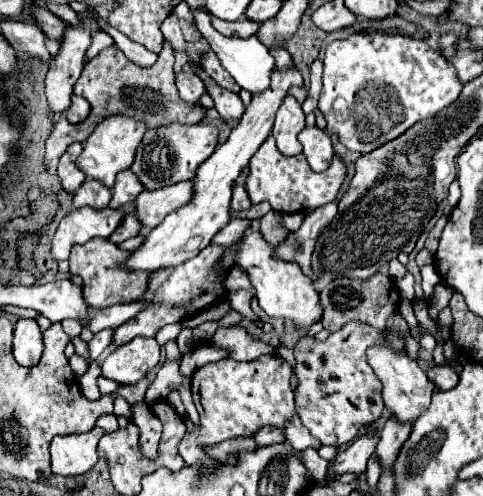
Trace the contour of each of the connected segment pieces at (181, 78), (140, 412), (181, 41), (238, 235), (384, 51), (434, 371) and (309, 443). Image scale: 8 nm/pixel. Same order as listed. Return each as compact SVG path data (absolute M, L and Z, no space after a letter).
M181 70L177 74L175 82L177 82L177 90L179 90L181 100L187 100L189 104L199 104L199 98L207 92L203 80L191 70Z
M133 404L133 418L131 422L135 422L141 430L141 450L147 458L155 458L157 456L157 446L159 446L159 438L161 438L161 420L151 412L151 408L147 404Z
M171 14L165 22L163 22L163 34L165 34L165 40L179 52L185 52L185 38L181 34L181 28L179 28L179 18L175 14Z
M231 218L229 220L229 224L225 226L225 228L221 228L219 232L217 232L217 236L211 240L213 244L219 244L219 246L225 246L225 248L229 248L229 246L233 246L233 244L237 244L239 240L243 240L243 236L245 236L245 232L247 232L247 228L251 226L251 220L243 220L243 218Z
M381 32L351 34L349 38L335 40L325 48L323 64L325 70L319 110L327 120L327 128L339 136L341 144L361 154L369 154L381 144L395 140L415 122L433 118L435 114L451 106L459 98L463 88L445 56L433 50L425 40L417 40L411 36L387 36Z
M451 364L445 366L433 366L427 370L427 376L439 390L451 390L457 384L457 372Z
M293 416L291 422L287 422L285 438L287 438L287 442L289 442L295 450L299 450L299 452L305 450L305 448L315 448L315 450L321 448L319 440L315 440L315 438L311 436L311 432L307 432L307 428L303 428L299 416Z

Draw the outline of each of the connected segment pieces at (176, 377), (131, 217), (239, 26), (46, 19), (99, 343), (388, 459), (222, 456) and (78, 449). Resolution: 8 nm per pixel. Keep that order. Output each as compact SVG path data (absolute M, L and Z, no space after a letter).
M181 358L167 360L167 362L161 364L161 368L157 372L157 378L149 386L145 402L149 406L153 406L153 400L167 400L169 392L179 390L181 386L189 386L191 384L189 380L191 380L191 376L185 376L181 372Z
M127 212L125 218L121 220L121 224L117 226L117 230L109 236L109 240L111 240L113 244L121 244L121 242L125 242L127 238L137 236L139 232L141 232L141 224L139 224L137 216L135 216L133 212Z
M213 18L213 28L217 32L221 32L223 36L237 36L237 38L249 38L253 34L257 34L259 30L259 22L243 18L243 20L235 20L235 22L227 22L221 18Z
M33 8L33 14L37 18L37 24L43 26L43 32L57 42L63 42L63 34L69 28L69 24L65 24L59 16L55 16L53 12L49 12L47 8Z
M101 330L91 338L91 342L89 342L91 360L95 360L111 344L111 336L113 336L113 330Z
M387 420L383 430L379 432L379 444L375 448L375 454L379 458L379 464L383 470L391 470L395 456L399 454L399 448L411 434L411 424L399 424L397 420Z
M237 437L228 439L216 446L209 446L205 448L206 454L218 459L221 462L229 462L229 464L235 464L235 454L241 450L253 451L257 448L255 440L247 437Z
M93 428L83 434L55 436L51 440L53 474L77 476L91 470L97 464L97 444L101 436L101 428Z

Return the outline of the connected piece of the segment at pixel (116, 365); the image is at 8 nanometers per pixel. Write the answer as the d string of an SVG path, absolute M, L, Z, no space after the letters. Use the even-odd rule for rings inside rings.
M135 338L125 346L119 346L107 356L101 366L105 378L121 384L135 384L147 376L147 372L159 364L161 346L155 338Z

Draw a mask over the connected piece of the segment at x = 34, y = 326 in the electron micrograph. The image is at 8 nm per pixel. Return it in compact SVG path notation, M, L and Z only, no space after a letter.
M19 318L15 324L15 338L13 338L13 356L21 366L35 366L39 364L43 354L43 336L41 328L35 320Z

